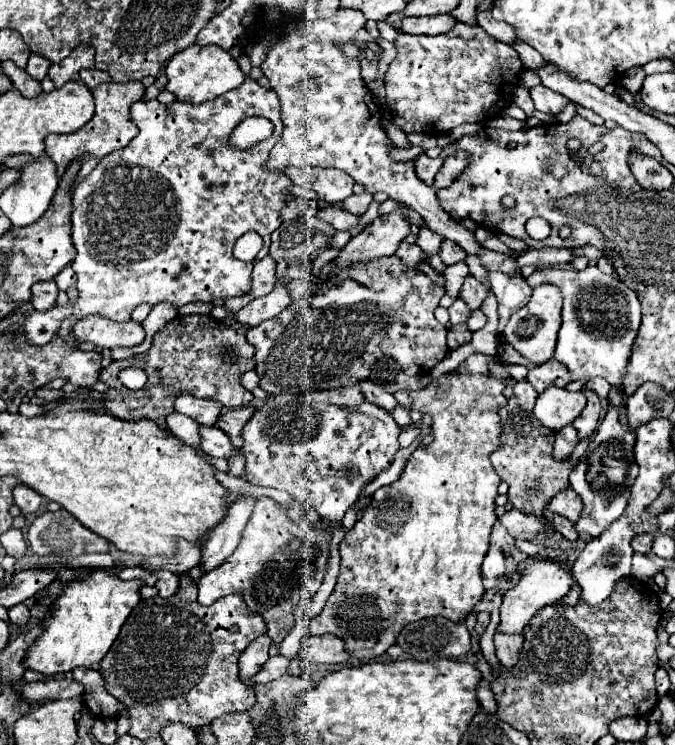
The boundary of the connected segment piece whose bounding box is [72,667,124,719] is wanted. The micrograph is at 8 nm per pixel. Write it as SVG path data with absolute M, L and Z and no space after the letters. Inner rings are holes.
M78 667L76 671L72 671L72 675L74 675L74 681L84 685L82 699L94 717L106 719L106 717L116 717L122 713L124 705L104 689L104 679L100 671Z

